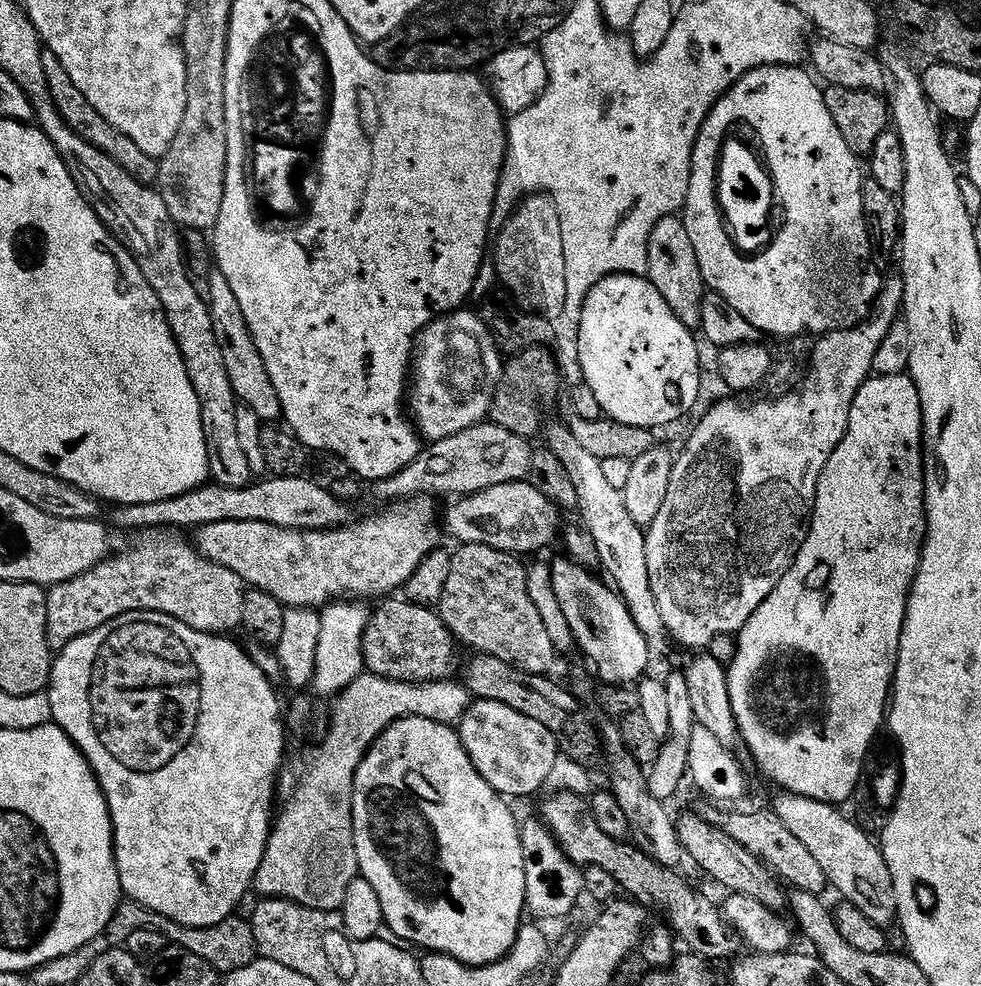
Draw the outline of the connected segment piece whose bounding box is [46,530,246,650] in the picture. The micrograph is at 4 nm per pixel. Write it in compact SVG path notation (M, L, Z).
M153 530L145 532L133 548L125 552L117 551L108 559L94 566L86 574L47 589L48 597L48 645L53 650L64 648L79 636L90 634L111 620L117 620L131 612L161 612L173 616L178 622L199 632L213 634L232 634L242 622L242 606L246 585L226 566L218 566L214 561L201 556L191 543L183 540L183 535L172 530Z

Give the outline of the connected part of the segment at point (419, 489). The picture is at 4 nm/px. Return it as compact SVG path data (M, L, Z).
M485 422L475 424L461 432L455 432L450 438L433 440L420 453L406 470L398 470L390 478L382 478L371 485L373 492L380 500L399 502L415 496L441 498L463 498L473 496L475 492L490 490L490 486L519 484L527 481L533 445L525 437L510 434L502 426Z

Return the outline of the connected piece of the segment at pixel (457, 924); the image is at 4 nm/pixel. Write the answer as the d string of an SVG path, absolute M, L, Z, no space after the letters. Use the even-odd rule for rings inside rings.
M411 716L405 720L395 720L388 729L386 729L380 737L372 743L372 747L364 756L364 761L358 766L356 771L356 781L354 782L354 798L352 799L352 817L354 818L354 846L356 847L356 853L358 854L358 866L360 867L360 876L363 877L366 882L370 882L370 885L374 888L378 899L381 903L382 914L384 915L384 924L387 931L393 932L391 935L395 937L397 941L403 942L405 945L417 944L418 947L424 948L429 953L440 953L446 956L452 956L458 962L462 964L468 964L470 967L486 967L488 964L497 963L502 959L511 947L514 946L515 936L519 932L522 921L526 916L525 896L526 896L526 873L523 865L522 854L522 842L520 841L520 829L521 825L516 822L512 817L512 812L508 809L509 801L500 793L488 785L486 778L482 778L482 774L478 774L478 770L470 762L468 755L466 754L464 747L460 742L460 735L455 727L447 724L439 724L438 722L430 722L425 716Z

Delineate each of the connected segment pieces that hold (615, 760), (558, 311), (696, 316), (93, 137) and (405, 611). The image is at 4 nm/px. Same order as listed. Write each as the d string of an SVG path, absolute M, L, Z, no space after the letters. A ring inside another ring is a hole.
M612 726L612 728L608 728L605 732L602 732L602 744L606 749L606 756L608 752L608 772L612 775L610 790L614 794L614 798L618 800L618 806L622 806L622 810L626 810L626 822L630 822L631 843L635 844L637 848L641 848L650 858L654 858L654 862L658 862L663 868L669 870L679 869L679 864L682 862L685 863L686 857L684 847L680 845L680 839L676 833L676 820L674 816L671 816L671 814L664 809L667 807L650 794L645 769L624 748L619 727Z
M525 196L497 236L500 237L494 240L495 279L504 283L505 290L517 300L515 303L521 309L546 316L553 322L559 321L566 306L566 254L562 254L560 212L551 196Z
M679 215L667 216L650 234L648 243L648 275L646 277L662 294L666 306L676 315L687 328L696 330L700 326L700 302L706 295L706 285L702 278L702 270L698 266L698 258L694 254L694 245L690 242L690 234L686 234L686 226Z
M47 50L42 51L42 70L50 98L71 132L78 134L78 138L90 142L90 146L109 156L138 183L152 186L159 181L160 160L144 153L134 142L130 142L130 138L126 138L126 134L110 126L110 122L106 122L106 118L102 118L102 114L98 114L98 110L94 110L94 106L90 106L86 98L82 98L82 90L78 90L78 86L74 86L73 80L70 79L70 74L66 74L66 66L62 66L62 62L58 62L56 55Z
M388 598L381 604L384 605L377 612L371 613L364 632L365 669L371 675L403 684L449 679L456 668L452 651L458 644L439 615L433 609L410 604L404 598Z

